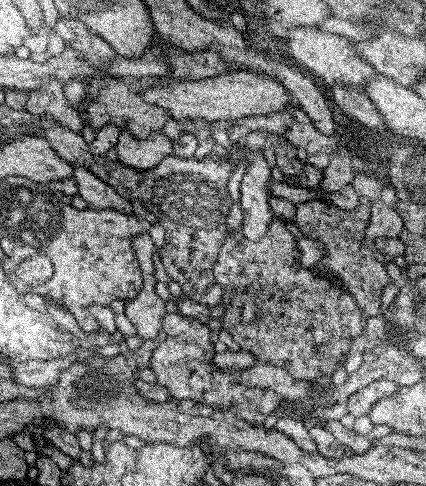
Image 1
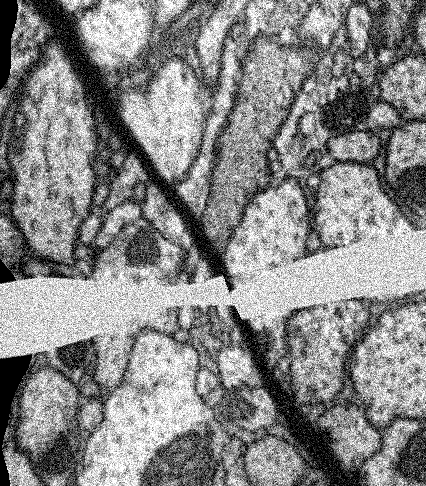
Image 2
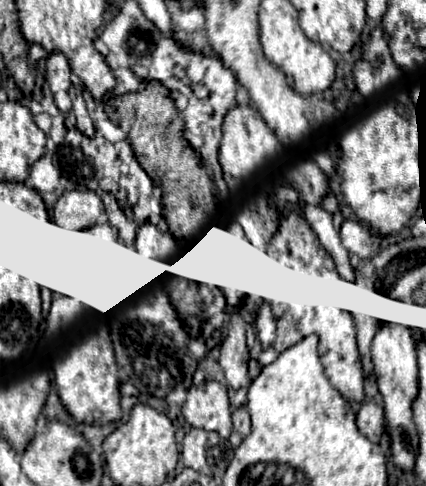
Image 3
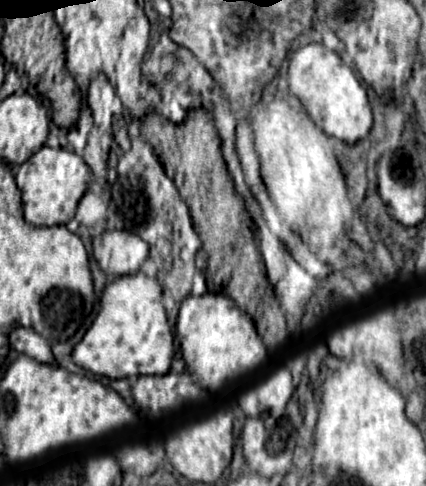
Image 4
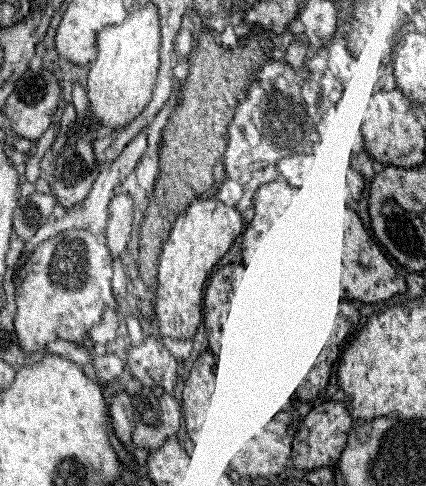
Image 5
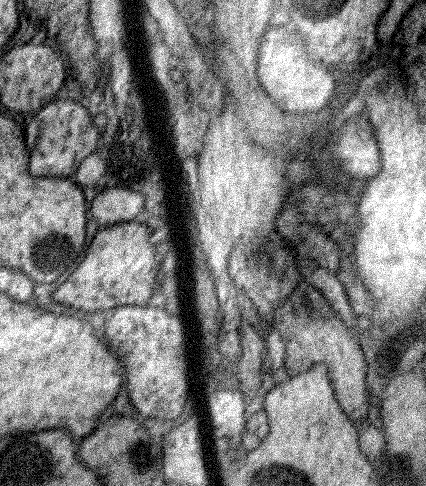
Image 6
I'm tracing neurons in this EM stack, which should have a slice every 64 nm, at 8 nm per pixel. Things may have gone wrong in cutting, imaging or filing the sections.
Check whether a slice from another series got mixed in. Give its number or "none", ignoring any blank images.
1

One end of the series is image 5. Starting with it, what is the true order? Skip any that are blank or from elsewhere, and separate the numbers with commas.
5, 4, 2, 6, 3

